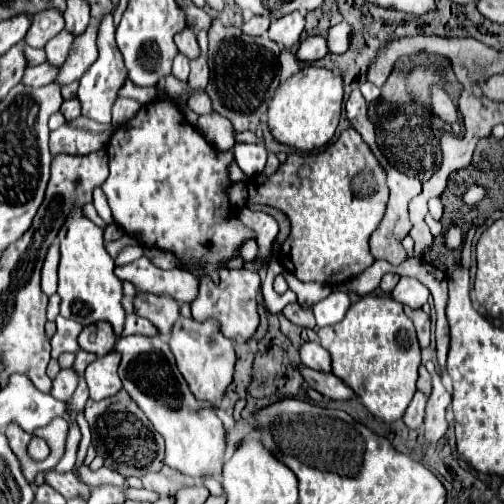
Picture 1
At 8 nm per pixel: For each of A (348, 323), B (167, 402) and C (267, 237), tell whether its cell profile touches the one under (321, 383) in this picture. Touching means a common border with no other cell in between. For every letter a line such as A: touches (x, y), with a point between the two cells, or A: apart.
A: touches (345, 384)
B: apart
C: apart

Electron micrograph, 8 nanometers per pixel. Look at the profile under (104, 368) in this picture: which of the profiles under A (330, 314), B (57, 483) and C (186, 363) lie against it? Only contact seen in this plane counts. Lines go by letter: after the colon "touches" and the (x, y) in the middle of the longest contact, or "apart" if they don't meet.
A: apart
B: apart
C: apart

